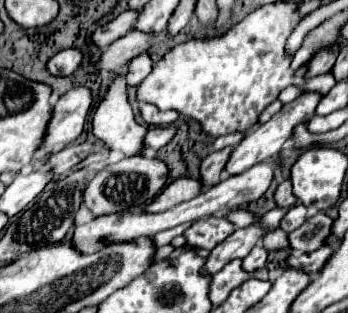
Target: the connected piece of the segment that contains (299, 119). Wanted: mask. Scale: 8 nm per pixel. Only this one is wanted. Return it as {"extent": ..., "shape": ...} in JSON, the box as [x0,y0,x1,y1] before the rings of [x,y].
{"extent":[225,93,321,175],"shape":[[[301,93],[295,101],[283,105],[283,109],[281,109],[277,115],[273,115],[273,119],[269,119],[267,123],[257,125],[255,131],[249,131],[249,133],[243,137],[243,141],[233,147],[233,151],[231,151],[231,155],[229,155],[229,161],[227,161],[227,165],[225,165],[225,173],[229,173],[229,175],[239,175],[239,173],[243,173],[245,169],[249,169],[251,165],[257,165],[257,163],[261,163],[261,161],[265,161],[265,159],[269,159],[269,157],[275,157],[275,155],[281,151],[283,143],[291,137],[293,127],[295,127],[297,123],[305,123],[305,121],[309,121],[309,119],[313,117],[315,107],[317,107],[319,101],[321,101],[321,97],[319,97],[317,93]]]}

